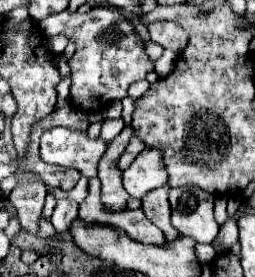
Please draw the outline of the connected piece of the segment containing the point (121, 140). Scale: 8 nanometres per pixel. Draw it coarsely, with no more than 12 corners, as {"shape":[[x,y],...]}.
{"shape":[[133,125],[109,143],[99,161],[101,201],[113,211],[127,205],[117,159],[133,137]]}

